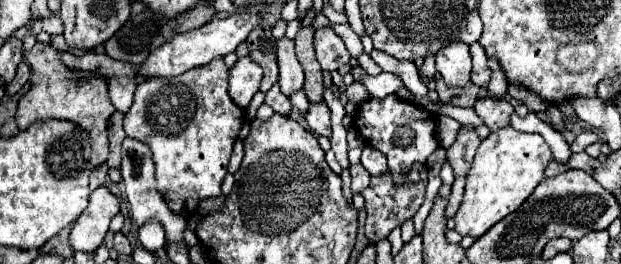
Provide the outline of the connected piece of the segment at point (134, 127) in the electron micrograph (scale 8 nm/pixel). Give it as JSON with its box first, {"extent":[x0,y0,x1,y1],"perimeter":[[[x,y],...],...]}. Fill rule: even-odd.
{"extent":[125,58,245,218],"perimeter":[[[219,58],[175,78],[145,78],[137,84],[133,106],[125,114],[125,134],[151,148],[157,192],[177,216],[187,218],[203,200],[221,194],[231,150],[245,122],[245,110],[227,92],[227,76]]]}

